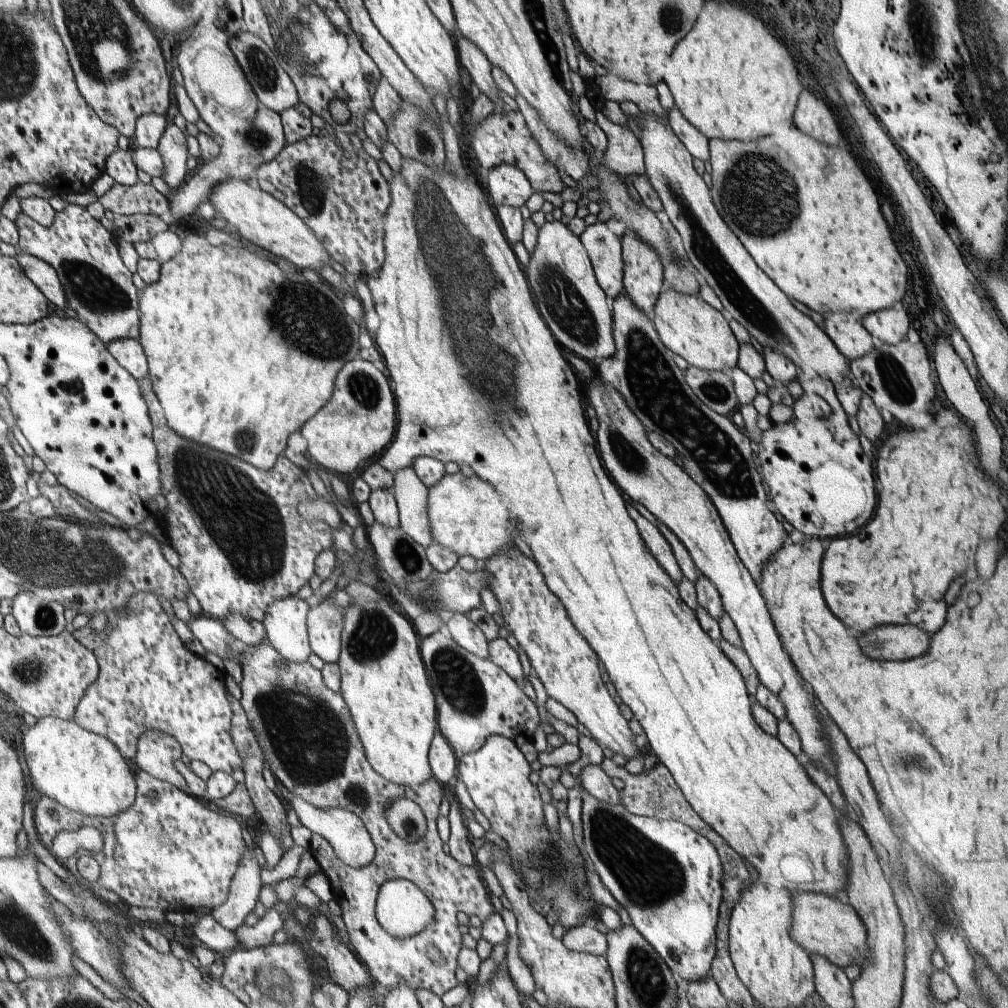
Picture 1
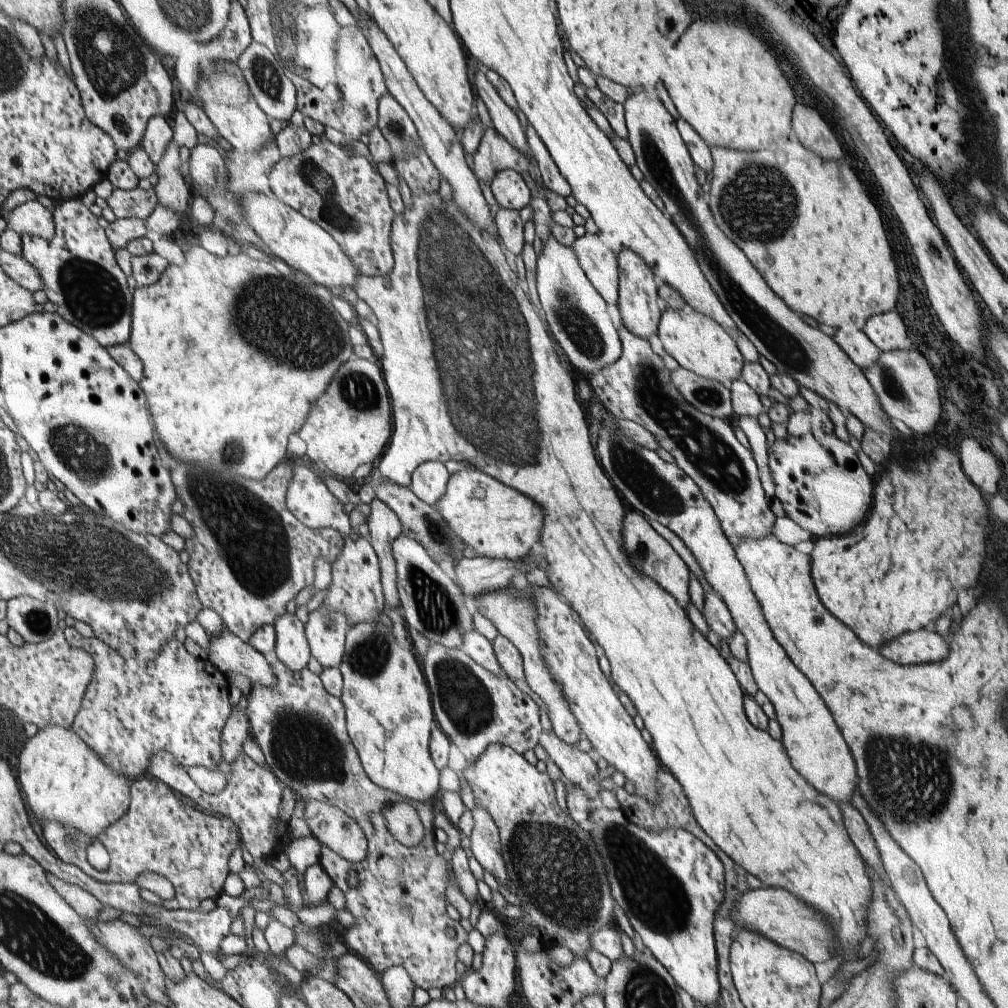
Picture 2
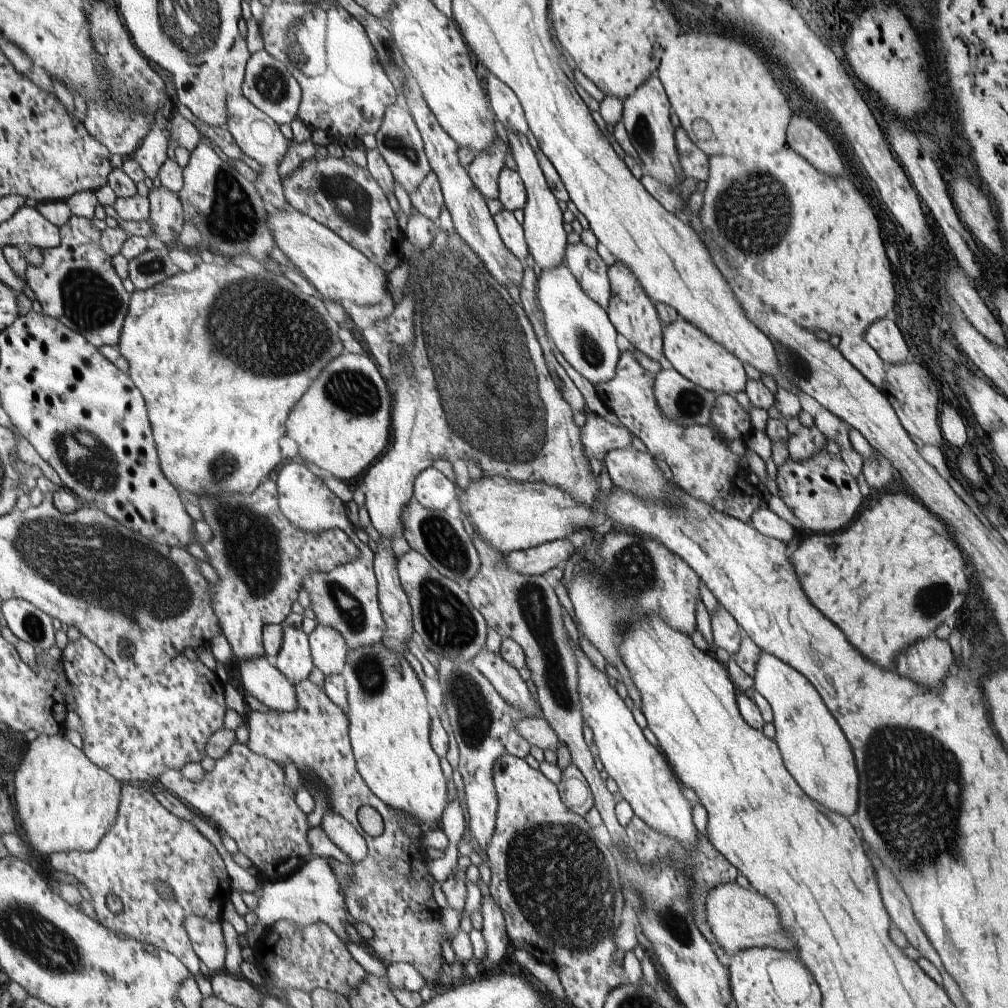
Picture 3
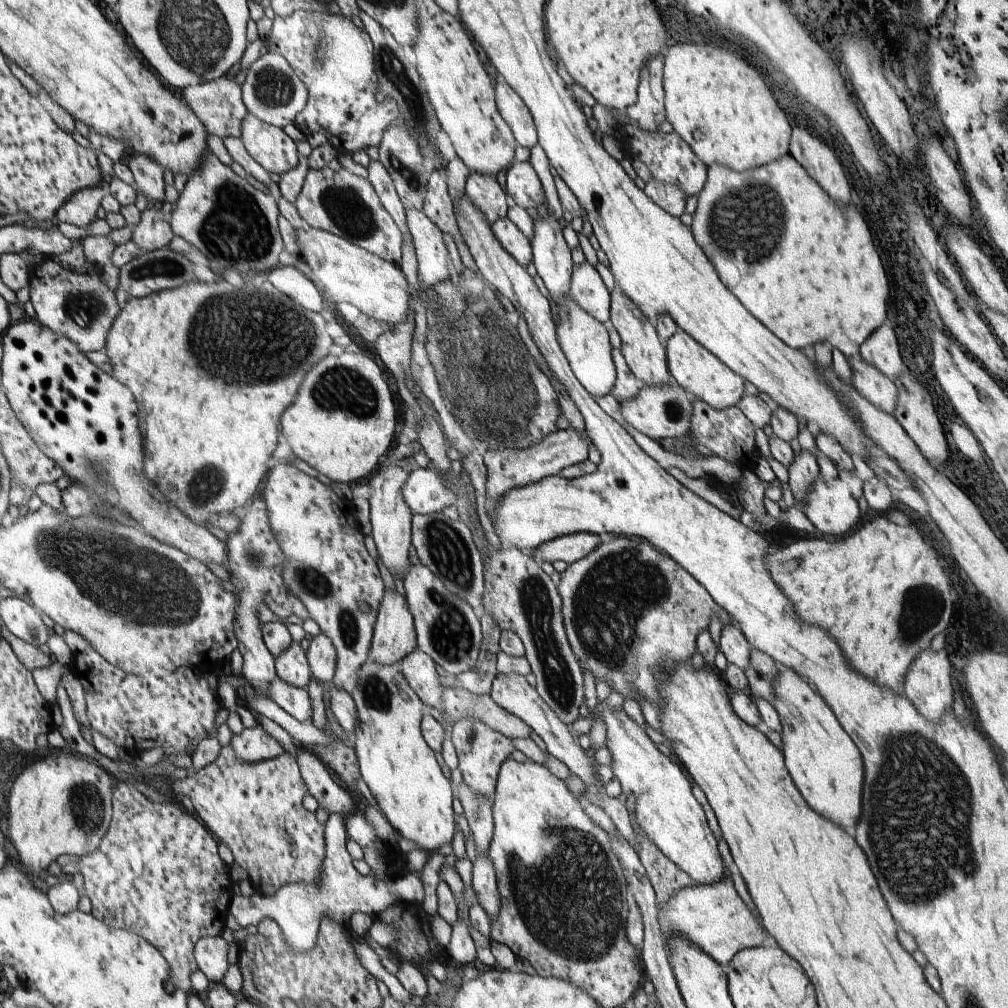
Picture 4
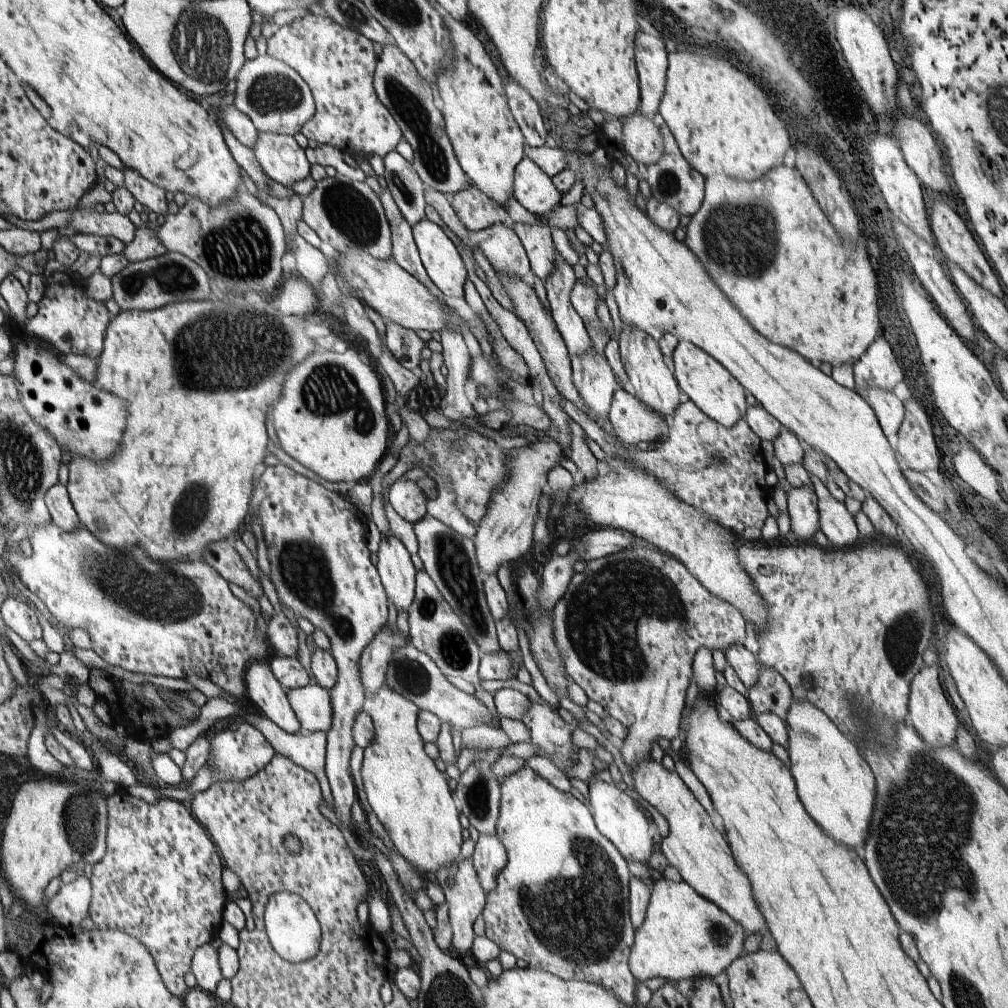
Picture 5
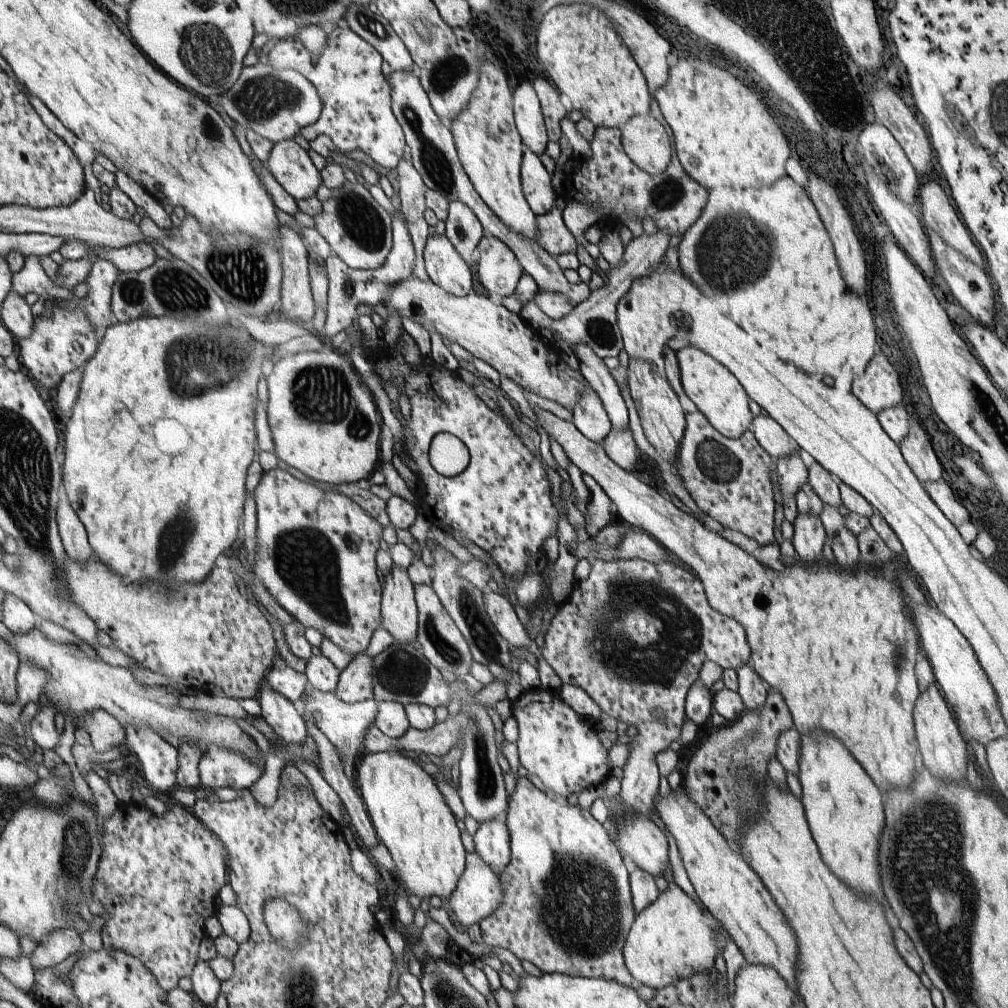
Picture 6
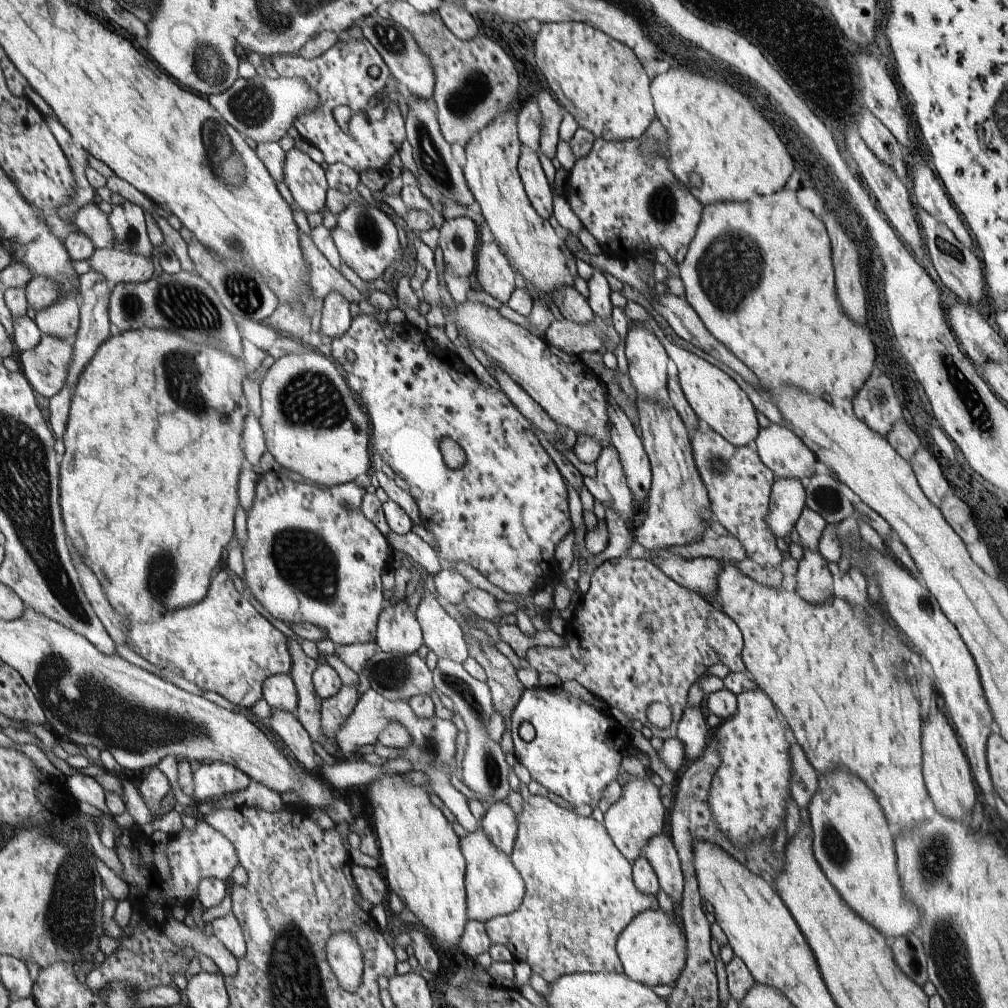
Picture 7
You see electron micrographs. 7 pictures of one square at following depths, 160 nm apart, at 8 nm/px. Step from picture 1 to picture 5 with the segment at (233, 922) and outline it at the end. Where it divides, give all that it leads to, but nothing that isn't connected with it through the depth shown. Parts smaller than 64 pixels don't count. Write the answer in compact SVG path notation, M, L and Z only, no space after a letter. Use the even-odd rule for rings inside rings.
M212 943L202 945L193 954L191 972L197 980L197 986L214 996L216 986L222 980L223 974L219 954Z

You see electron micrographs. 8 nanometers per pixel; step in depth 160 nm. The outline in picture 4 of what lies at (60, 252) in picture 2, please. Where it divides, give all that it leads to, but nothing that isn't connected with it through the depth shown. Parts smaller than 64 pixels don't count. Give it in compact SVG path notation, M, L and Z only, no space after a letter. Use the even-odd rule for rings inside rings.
M74 240L68 252L44 257L30 274L28 289L35 308L35 320L55 333L70 337L87 354L105 348L110 327L121 309L115 290L102 280L101 268L87 261L83 240Z

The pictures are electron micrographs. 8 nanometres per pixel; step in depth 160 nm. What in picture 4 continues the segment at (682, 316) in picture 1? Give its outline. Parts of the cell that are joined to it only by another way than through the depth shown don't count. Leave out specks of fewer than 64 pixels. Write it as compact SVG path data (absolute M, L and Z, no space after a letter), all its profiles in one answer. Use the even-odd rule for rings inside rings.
M681 328L674 331L664 346L669 374L674 376L685 391L694 393L698 399L706 401L713 409L734 406L745 394L746 380Z

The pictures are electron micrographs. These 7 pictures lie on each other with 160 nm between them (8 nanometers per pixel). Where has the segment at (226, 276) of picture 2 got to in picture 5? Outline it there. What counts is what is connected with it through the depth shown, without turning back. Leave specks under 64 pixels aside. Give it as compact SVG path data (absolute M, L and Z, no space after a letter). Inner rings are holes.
M208 298L200 302L173 302L154 310L120 310L106 327L103 349L98 356L97 377L93 385L123 398L127 408L127 428L123 435L121 450L109 456L106 461L96 463L88 459L73 457L68 459L69 481L66 488L80 524L92 531L109 547L128 551L131 546L140 545L157 561L186 561L196 558L201 560L201 552L210 543L222 539L230 540L230 536L236 534L236 528L248 514L248 500L252 494L254 470L264 460L264 452L268 452L266 450L268 448L266 414L270 406L276 405L280 400L282 386L288 372L317 350L314 340L306 336L304 332L304 318L310 319L298 315L287 315L281 310L276 310L270 302L266 304L264 312L246 314L232 302L220 302L216 298Z

